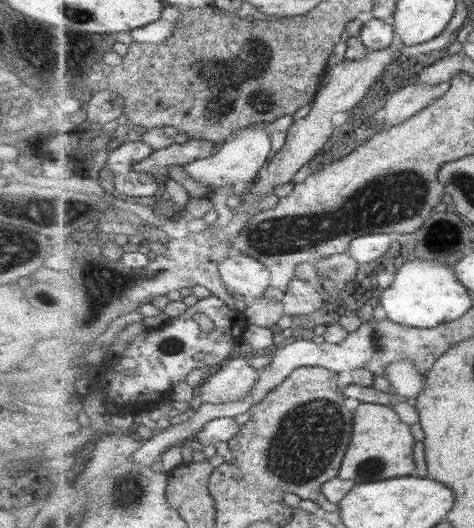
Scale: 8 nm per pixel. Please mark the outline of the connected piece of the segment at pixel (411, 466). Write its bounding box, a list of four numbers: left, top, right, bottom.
[339,403,418,484]

